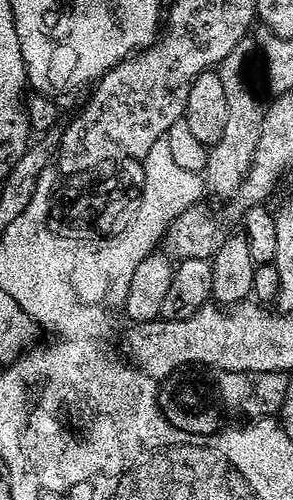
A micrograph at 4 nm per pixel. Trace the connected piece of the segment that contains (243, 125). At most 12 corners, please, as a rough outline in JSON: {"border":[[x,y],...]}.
{"border":[[247,36],[217,67],[228,121],[204,186],[239,193],[262,127],[260,49]]}

